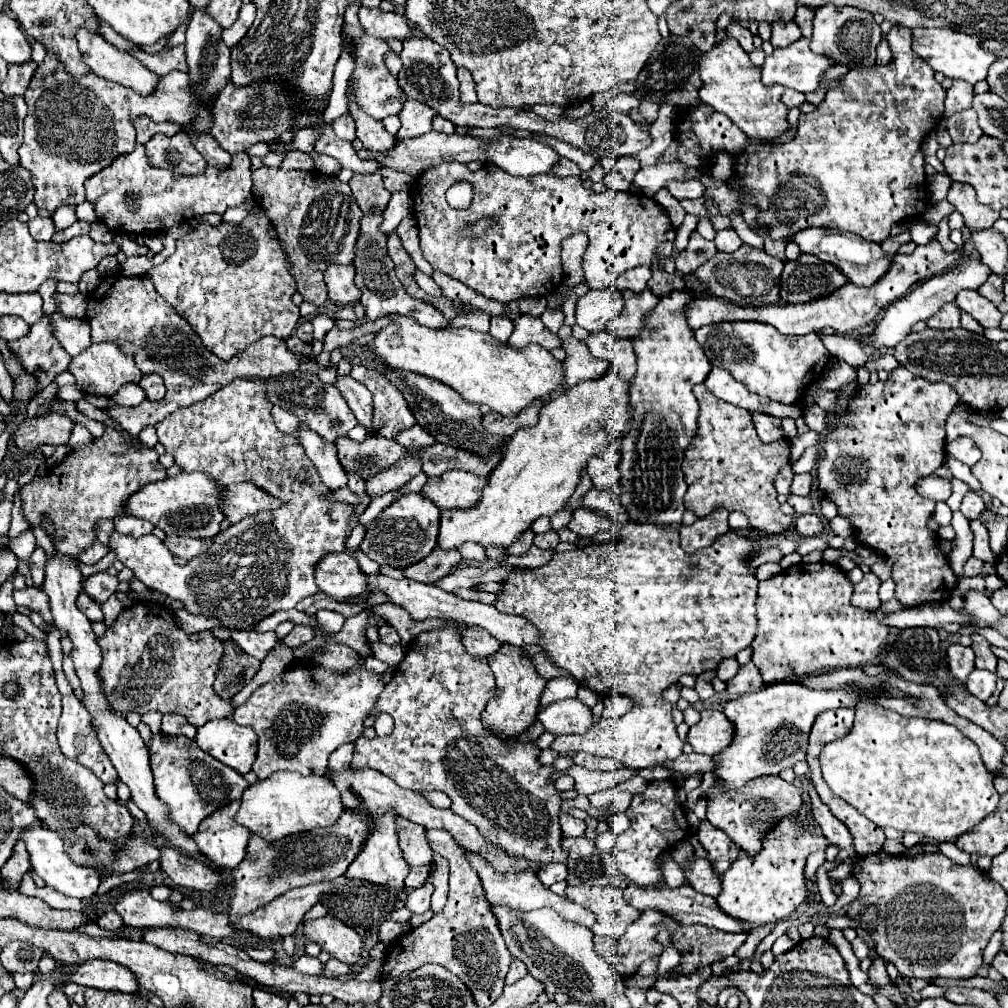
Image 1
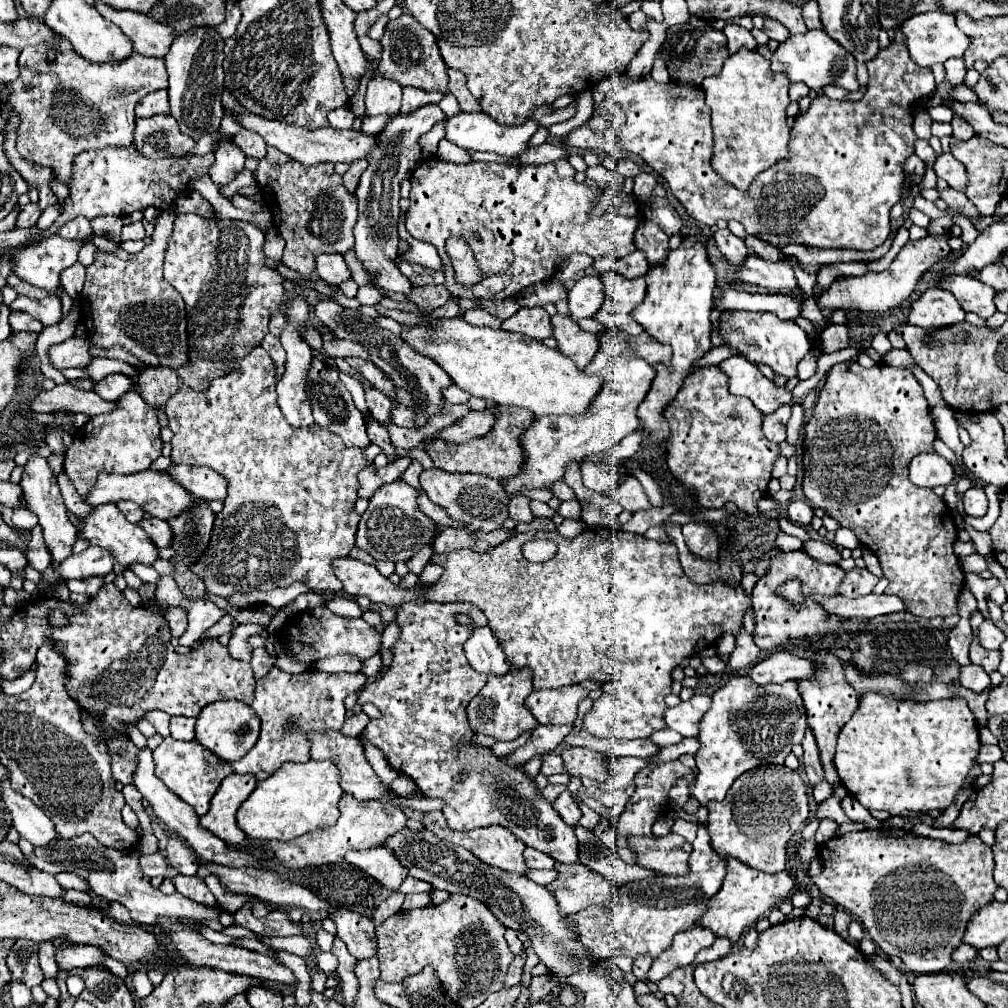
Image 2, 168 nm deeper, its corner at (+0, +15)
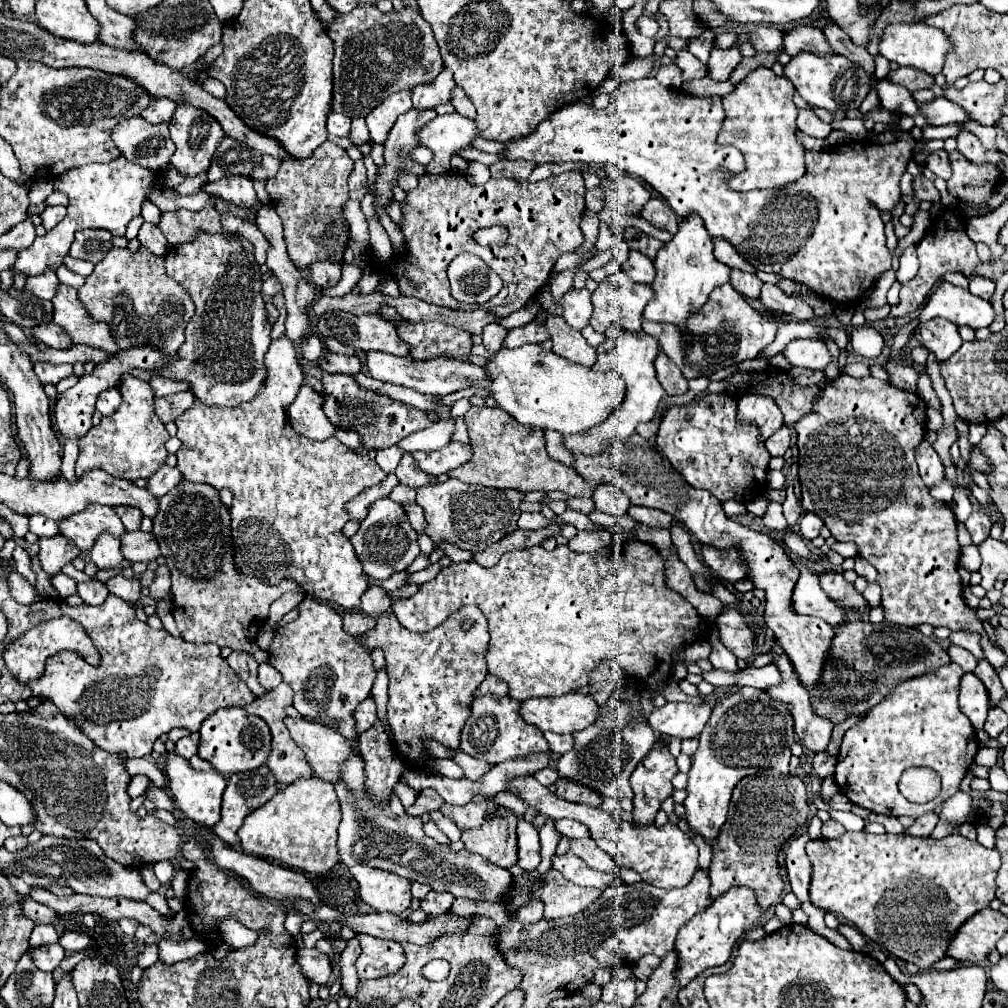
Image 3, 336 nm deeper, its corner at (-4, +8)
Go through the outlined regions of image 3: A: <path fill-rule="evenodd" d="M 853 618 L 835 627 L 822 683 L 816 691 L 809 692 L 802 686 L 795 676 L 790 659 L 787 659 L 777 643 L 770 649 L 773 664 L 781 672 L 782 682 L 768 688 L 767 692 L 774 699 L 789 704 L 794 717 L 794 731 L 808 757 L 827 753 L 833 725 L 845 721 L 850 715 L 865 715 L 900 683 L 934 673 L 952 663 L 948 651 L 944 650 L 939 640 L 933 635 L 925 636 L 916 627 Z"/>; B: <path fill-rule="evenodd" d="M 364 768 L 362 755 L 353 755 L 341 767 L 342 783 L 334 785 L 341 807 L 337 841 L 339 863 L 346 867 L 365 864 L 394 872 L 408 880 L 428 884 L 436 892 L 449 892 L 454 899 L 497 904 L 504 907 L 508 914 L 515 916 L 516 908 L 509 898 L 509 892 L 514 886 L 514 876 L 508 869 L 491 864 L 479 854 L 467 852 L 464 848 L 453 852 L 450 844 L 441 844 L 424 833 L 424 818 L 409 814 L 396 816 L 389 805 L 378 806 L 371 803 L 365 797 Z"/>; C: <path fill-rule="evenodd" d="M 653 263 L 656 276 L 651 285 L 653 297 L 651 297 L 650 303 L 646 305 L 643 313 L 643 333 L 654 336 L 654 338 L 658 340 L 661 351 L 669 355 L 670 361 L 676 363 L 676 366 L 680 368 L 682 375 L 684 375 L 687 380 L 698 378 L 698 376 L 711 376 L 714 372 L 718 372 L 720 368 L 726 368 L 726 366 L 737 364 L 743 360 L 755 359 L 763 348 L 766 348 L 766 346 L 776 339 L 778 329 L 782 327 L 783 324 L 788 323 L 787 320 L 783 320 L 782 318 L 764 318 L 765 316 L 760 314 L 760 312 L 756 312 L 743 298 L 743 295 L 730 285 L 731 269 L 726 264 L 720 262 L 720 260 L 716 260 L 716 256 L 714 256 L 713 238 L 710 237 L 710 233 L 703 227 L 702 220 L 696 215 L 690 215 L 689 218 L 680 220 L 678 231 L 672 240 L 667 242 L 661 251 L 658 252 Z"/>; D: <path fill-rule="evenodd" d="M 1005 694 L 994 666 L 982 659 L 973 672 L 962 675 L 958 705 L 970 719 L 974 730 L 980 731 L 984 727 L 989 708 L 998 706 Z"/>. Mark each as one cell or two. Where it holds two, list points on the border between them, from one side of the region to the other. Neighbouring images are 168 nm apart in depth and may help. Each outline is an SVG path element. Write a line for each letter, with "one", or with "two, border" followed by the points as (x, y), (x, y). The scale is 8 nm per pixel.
A: two, border (810, 692), (808, 695), (813, 711), (827, 718), (832, 725)
B: one
C: two, border (728, 283), (716, 287), (709, 294), (684, 329), (667, 322), (643, 321)
D: two, border (972, 673), (985, 687), (989, 696), (990, 706)

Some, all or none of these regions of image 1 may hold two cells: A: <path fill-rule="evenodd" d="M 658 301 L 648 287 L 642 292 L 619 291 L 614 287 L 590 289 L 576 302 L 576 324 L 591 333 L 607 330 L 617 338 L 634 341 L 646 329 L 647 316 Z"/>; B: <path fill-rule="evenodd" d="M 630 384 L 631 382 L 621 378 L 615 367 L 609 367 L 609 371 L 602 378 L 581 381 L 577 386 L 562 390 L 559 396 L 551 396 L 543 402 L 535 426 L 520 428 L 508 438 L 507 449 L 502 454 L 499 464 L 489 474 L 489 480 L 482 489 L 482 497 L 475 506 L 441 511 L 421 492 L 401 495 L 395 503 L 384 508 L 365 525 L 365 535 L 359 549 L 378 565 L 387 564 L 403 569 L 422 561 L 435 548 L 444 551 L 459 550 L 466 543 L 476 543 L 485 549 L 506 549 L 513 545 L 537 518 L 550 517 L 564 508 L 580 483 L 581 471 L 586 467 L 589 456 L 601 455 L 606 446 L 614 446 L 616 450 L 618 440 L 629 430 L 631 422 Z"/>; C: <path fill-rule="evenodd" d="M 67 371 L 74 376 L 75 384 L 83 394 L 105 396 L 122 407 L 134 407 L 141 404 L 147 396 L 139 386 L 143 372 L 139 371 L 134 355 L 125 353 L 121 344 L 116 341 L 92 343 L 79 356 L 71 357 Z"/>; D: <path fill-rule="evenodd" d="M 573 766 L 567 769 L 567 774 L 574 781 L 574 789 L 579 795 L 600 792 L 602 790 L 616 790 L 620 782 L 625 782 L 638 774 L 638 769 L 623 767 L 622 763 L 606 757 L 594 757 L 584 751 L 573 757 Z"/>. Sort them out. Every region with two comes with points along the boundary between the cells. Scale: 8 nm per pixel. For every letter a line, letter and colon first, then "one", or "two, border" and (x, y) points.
A: two, border (621, 291), (624, 303), (623, 308), (606, 325), (607, 329)
B: two, border (441, 511), (439, 513), (436, 536), (437, 547)
C: two, border (138, 384), (132, 382), (124, 383), (111, 398)
D: two, border (574, 763), (588, 770), (615, 770), (623, 767)

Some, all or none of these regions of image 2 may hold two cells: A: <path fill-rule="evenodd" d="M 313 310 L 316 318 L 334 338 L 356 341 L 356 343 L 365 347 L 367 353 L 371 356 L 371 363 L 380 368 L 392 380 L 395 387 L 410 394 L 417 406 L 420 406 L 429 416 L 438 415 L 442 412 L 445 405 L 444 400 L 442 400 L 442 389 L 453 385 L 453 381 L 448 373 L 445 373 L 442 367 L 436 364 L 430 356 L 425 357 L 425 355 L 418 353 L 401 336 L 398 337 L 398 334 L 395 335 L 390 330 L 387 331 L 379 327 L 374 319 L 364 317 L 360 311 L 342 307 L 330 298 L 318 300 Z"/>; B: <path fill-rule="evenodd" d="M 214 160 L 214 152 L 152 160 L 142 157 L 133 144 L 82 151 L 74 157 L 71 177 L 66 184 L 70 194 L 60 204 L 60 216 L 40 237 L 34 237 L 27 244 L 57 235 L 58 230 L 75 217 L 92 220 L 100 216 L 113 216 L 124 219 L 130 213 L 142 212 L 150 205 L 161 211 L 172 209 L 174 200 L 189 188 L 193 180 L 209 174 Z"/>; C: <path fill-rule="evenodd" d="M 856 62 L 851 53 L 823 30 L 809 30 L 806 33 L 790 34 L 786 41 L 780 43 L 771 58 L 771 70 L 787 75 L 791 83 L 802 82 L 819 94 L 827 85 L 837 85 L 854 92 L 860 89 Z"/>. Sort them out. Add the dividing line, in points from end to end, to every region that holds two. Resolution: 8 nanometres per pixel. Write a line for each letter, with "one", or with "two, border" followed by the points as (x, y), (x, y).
A: one
B: one
C: one

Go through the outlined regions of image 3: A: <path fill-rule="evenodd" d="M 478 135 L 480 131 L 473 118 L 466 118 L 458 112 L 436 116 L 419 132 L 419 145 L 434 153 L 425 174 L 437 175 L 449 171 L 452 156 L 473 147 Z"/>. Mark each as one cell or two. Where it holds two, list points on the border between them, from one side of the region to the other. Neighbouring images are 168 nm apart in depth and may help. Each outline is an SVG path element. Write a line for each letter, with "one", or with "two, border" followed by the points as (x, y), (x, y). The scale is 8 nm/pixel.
A: one

